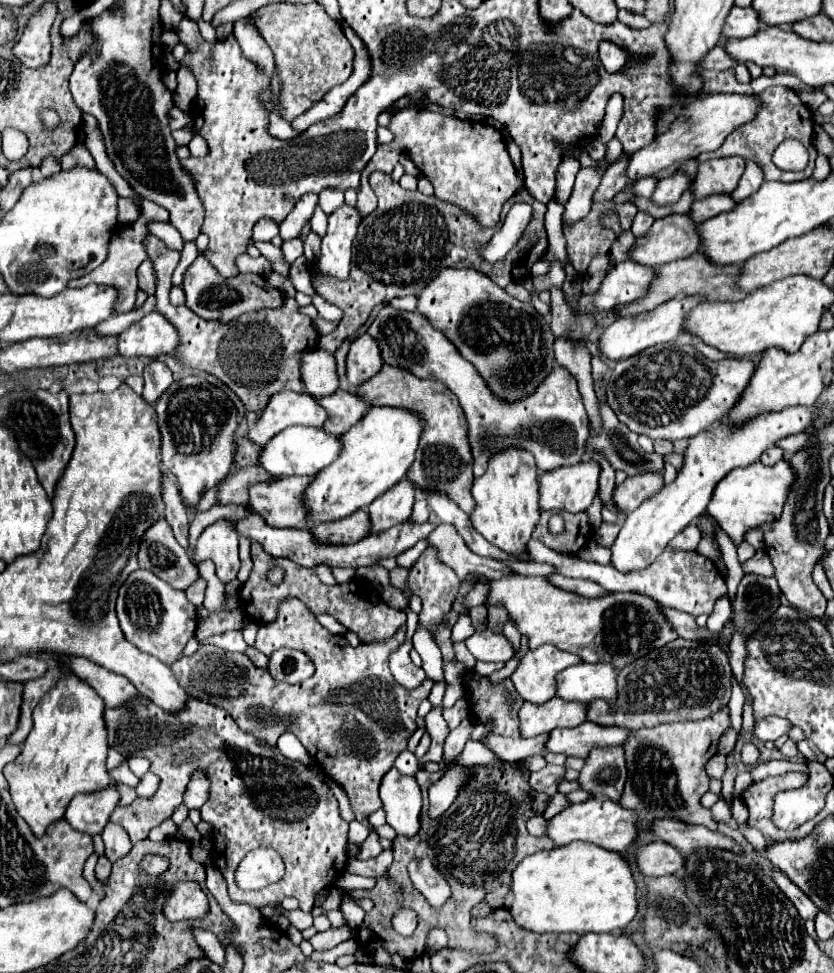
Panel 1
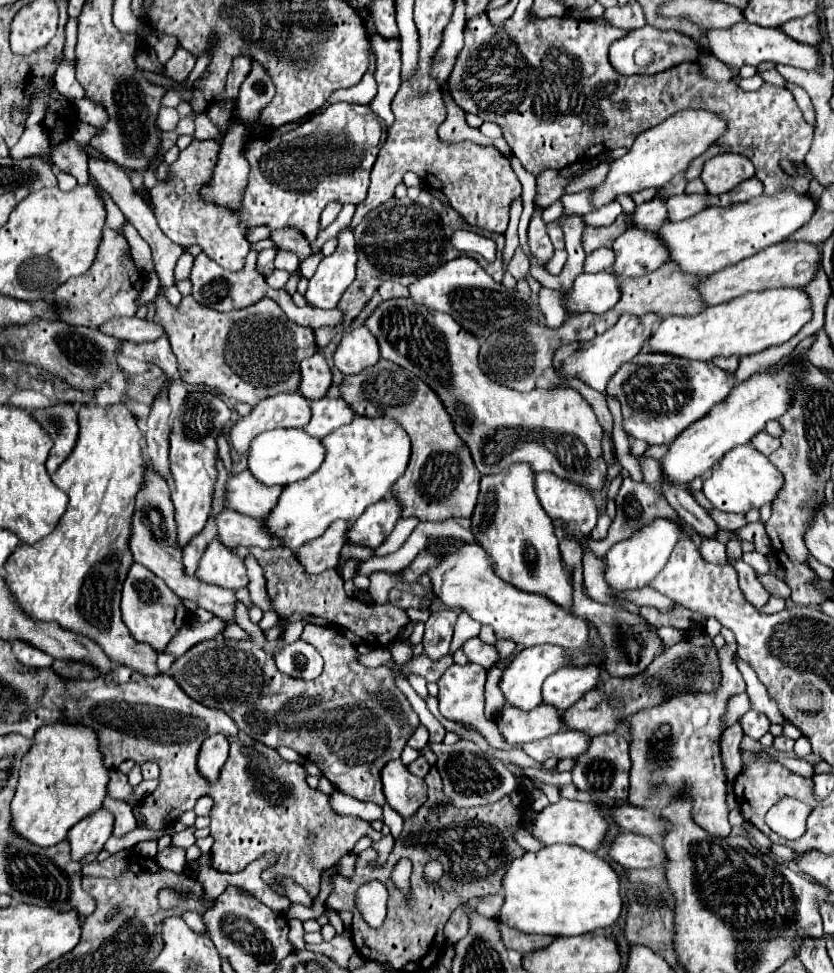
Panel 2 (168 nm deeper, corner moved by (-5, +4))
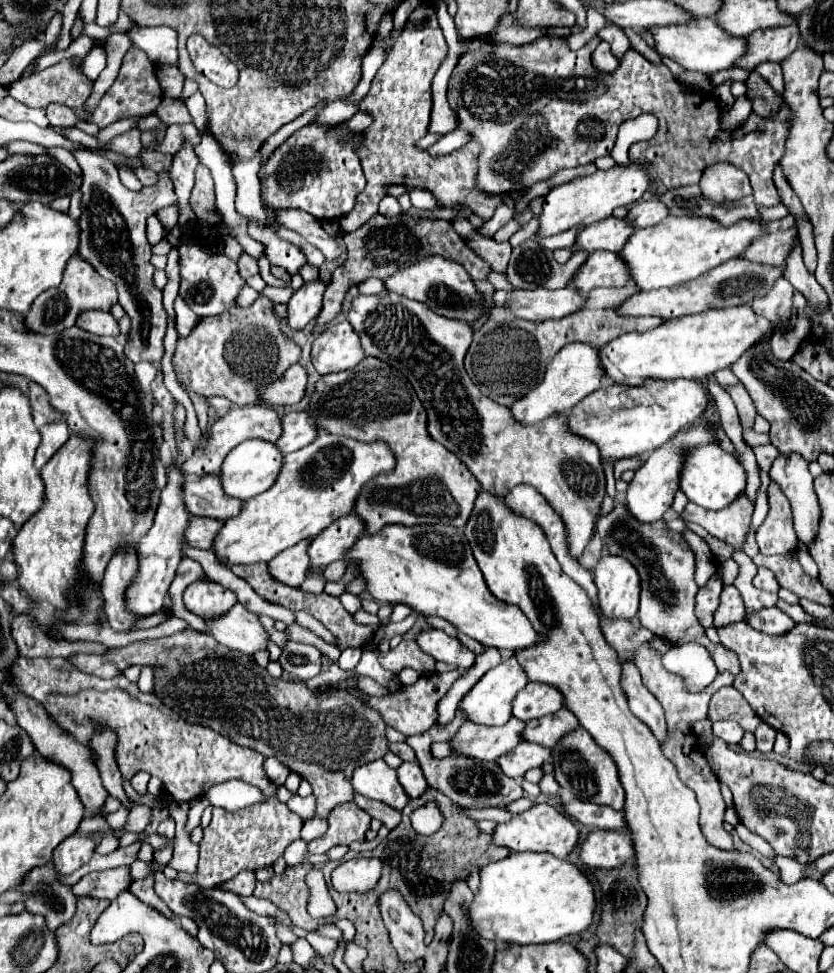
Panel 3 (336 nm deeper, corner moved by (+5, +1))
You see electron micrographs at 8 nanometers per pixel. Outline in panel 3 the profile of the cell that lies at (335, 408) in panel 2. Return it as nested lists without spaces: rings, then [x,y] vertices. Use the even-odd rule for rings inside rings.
[[[293,411],[293,413],[283,415],[281,427],[283,427],[283,435],[277,439],[275,447],[279,447],[279,451],[283,455],[309,445],[317,437],[315,423],[311,423],[311,419],[305,411],[299,411],[299,413]]]

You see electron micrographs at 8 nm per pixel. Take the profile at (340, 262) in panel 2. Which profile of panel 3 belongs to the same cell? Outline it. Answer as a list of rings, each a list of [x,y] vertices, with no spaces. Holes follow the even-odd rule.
[[[313,281],[305,283],[301,289],[297,289],[287,303],[289,315],[287,315],[287,325],[291,331],[301,331],[305,325],[309,325],[321,311],[323,307],[323,293],[325,285],[323,281]]]

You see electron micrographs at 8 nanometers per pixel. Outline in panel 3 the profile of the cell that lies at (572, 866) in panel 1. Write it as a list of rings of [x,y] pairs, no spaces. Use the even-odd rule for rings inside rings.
[[[511,853],[509,857],[489,863],[479,871],[481,885],[475,893],[467,919],[471,919],[471,927],[483,937],[491,941],[505,941],[515,945],[531,945],[531,943],[551,943],[561,937],[585,931],[593,921],[595,895],[589,879],[567,861],[553,857],[551,853]]]

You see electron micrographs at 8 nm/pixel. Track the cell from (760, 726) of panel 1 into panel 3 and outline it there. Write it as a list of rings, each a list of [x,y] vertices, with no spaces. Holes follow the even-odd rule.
[[[717,721],[717,723],[713,723],[713,733],[719,739],[723,739],[727,745],[733,745],[733,743],[741,741],[745,731],[735,721]]]

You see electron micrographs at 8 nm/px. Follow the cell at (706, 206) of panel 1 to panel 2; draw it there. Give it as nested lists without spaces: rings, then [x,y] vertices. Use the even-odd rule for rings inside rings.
[[[677,194],[677,196],[671,196],[667,200],[667,208],[669,208],[667,220],[673,220],[673,222],[687,220],[689,216],[695,216],[697,212],[705,210],[707,202],[709,202],[709,194]]]

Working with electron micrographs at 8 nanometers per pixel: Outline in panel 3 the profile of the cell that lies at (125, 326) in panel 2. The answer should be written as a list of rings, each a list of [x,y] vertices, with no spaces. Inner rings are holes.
[[[101,309],[81,311],[79,321],[75,325],[93,335],[119,335],[117,321],[107,311],[101,311]]]

